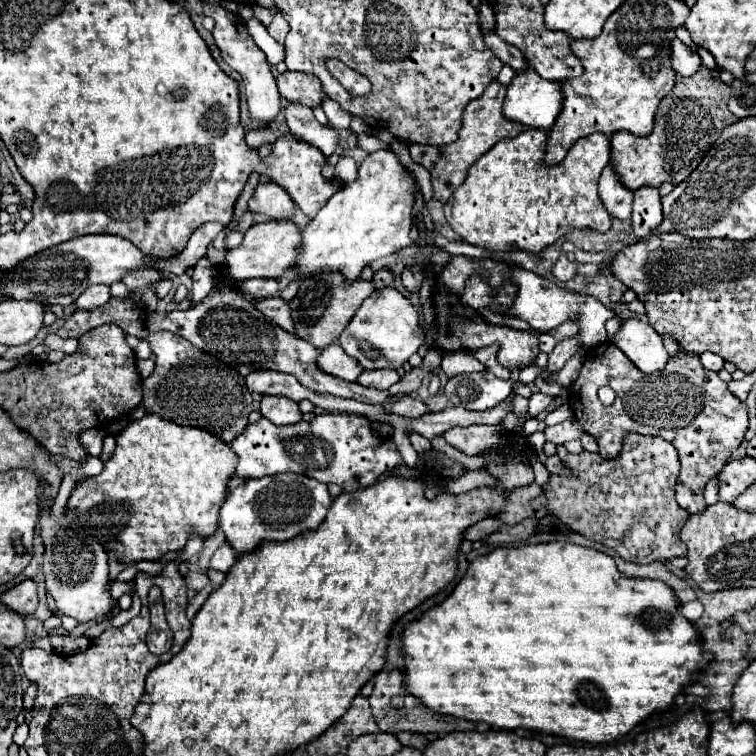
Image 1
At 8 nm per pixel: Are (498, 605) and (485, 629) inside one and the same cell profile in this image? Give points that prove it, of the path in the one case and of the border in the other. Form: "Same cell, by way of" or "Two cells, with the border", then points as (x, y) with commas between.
Same cell, by way of (495, 618)

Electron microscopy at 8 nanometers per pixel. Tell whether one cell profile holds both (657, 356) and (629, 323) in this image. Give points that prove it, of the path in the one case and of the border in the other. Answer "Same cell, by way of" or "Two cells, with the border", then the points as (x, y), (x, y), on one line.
Same cell, by way of (642, 352)

